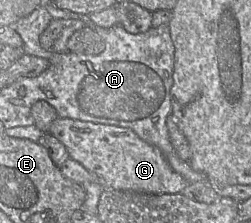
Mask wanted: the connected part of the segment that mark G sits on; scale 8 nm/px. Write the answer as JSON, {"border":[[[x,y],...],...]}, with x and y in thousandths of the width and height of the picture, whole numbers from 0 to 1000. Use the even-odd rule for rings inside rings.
{"border":[[[231,525],[191,587],[247,637],[283,713],[378,780],[410,848],[586,870],[709,870],[753,816],[685,758],[645,682],[570,632],[526,578]]]}

